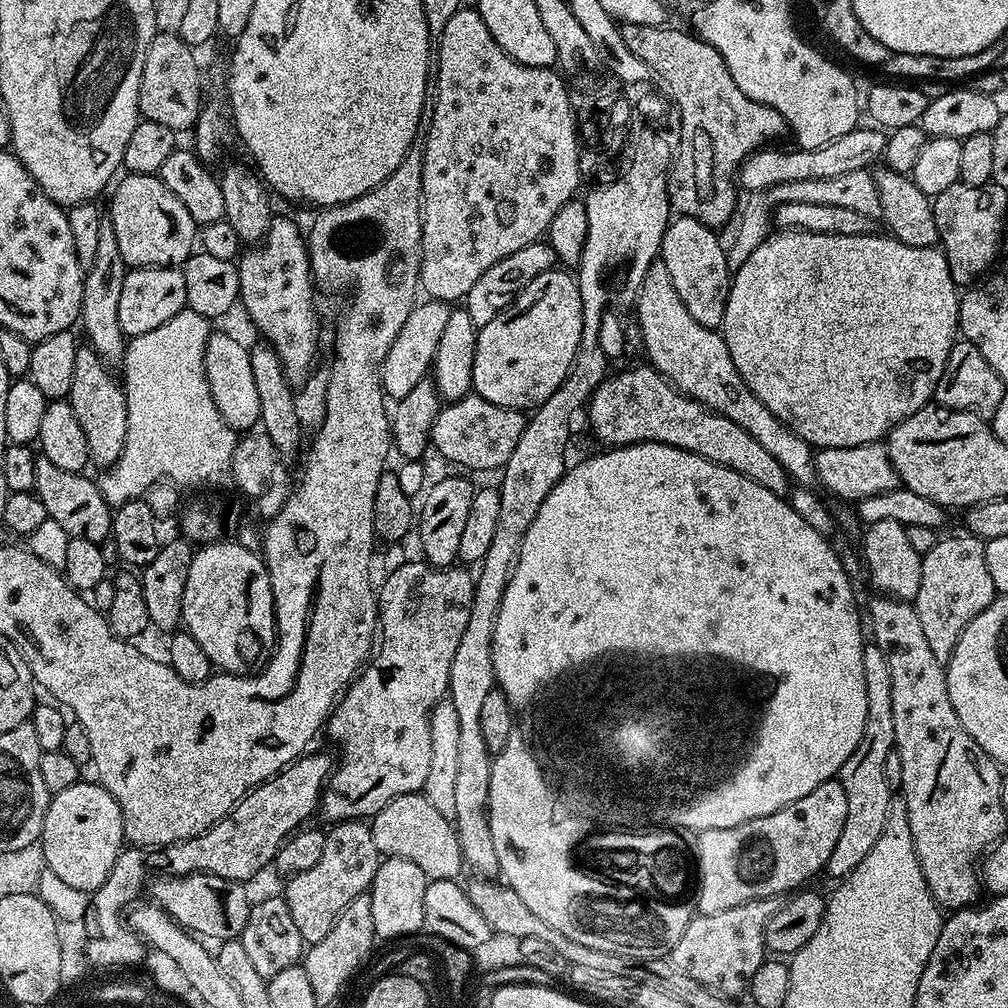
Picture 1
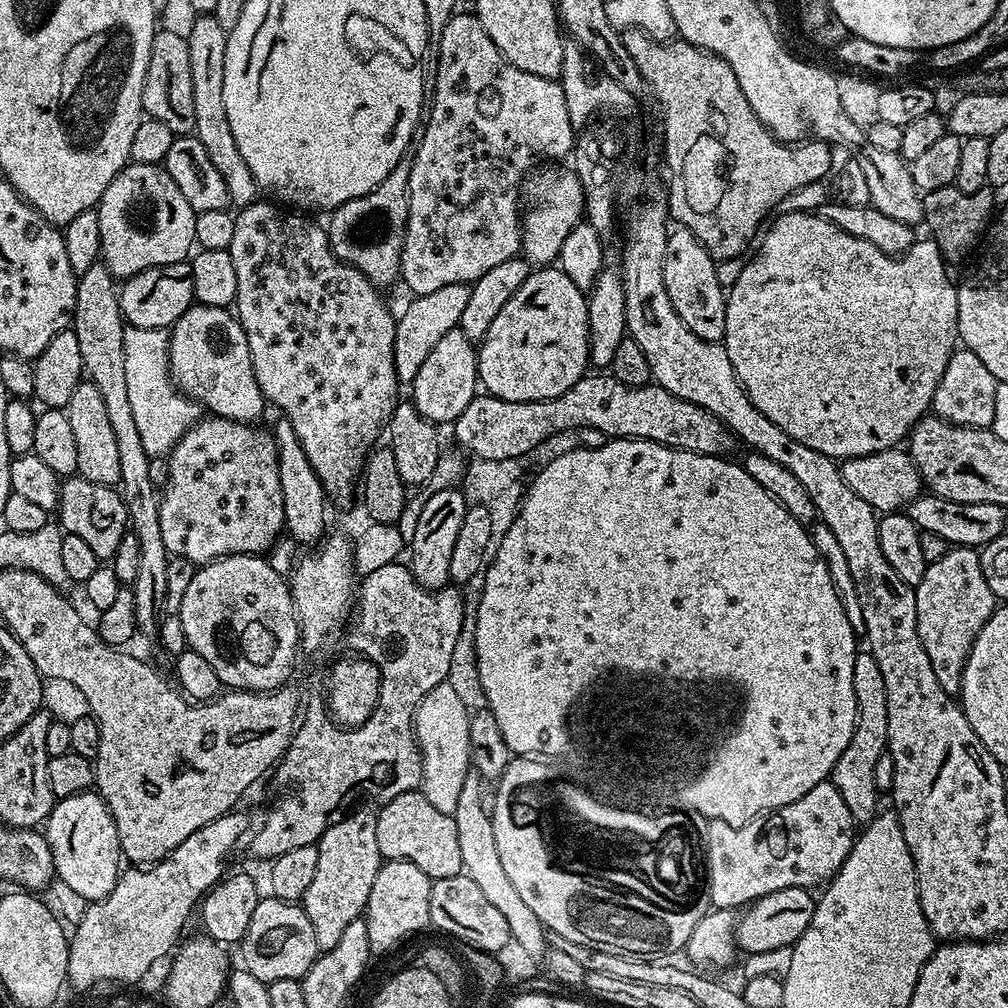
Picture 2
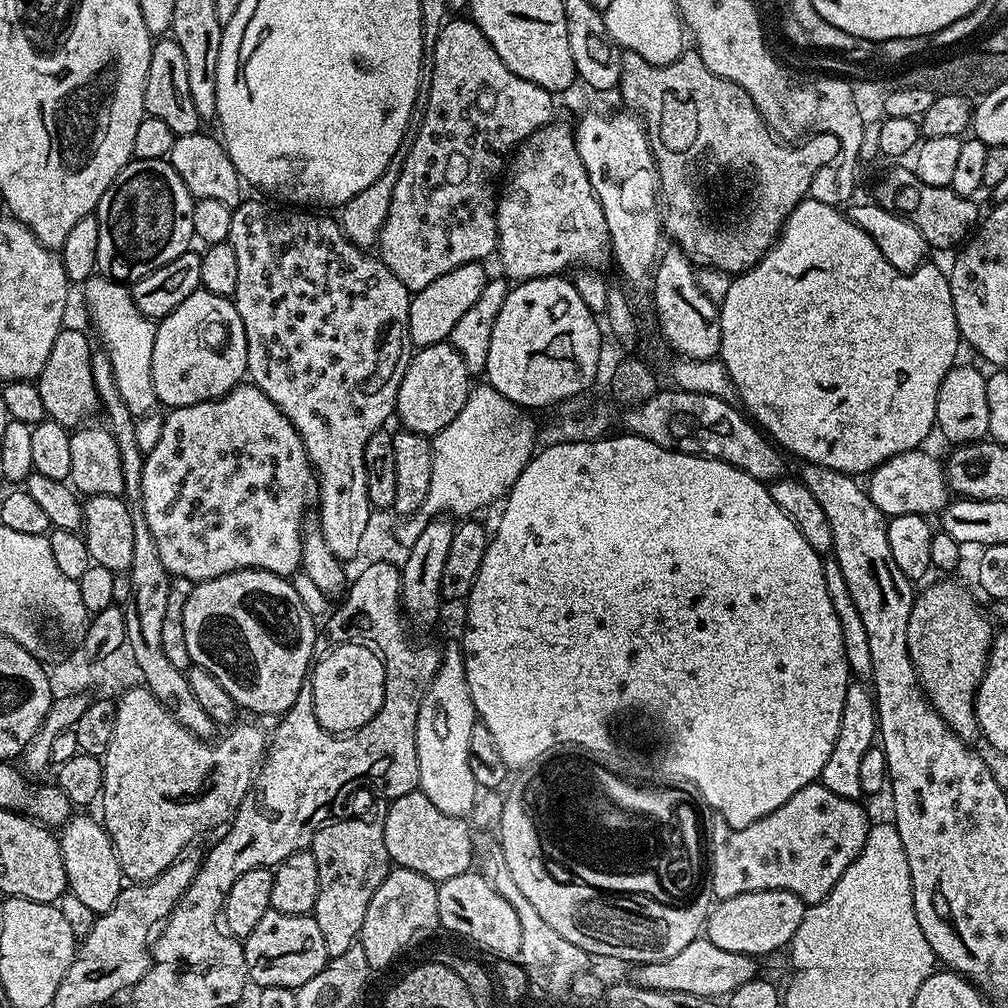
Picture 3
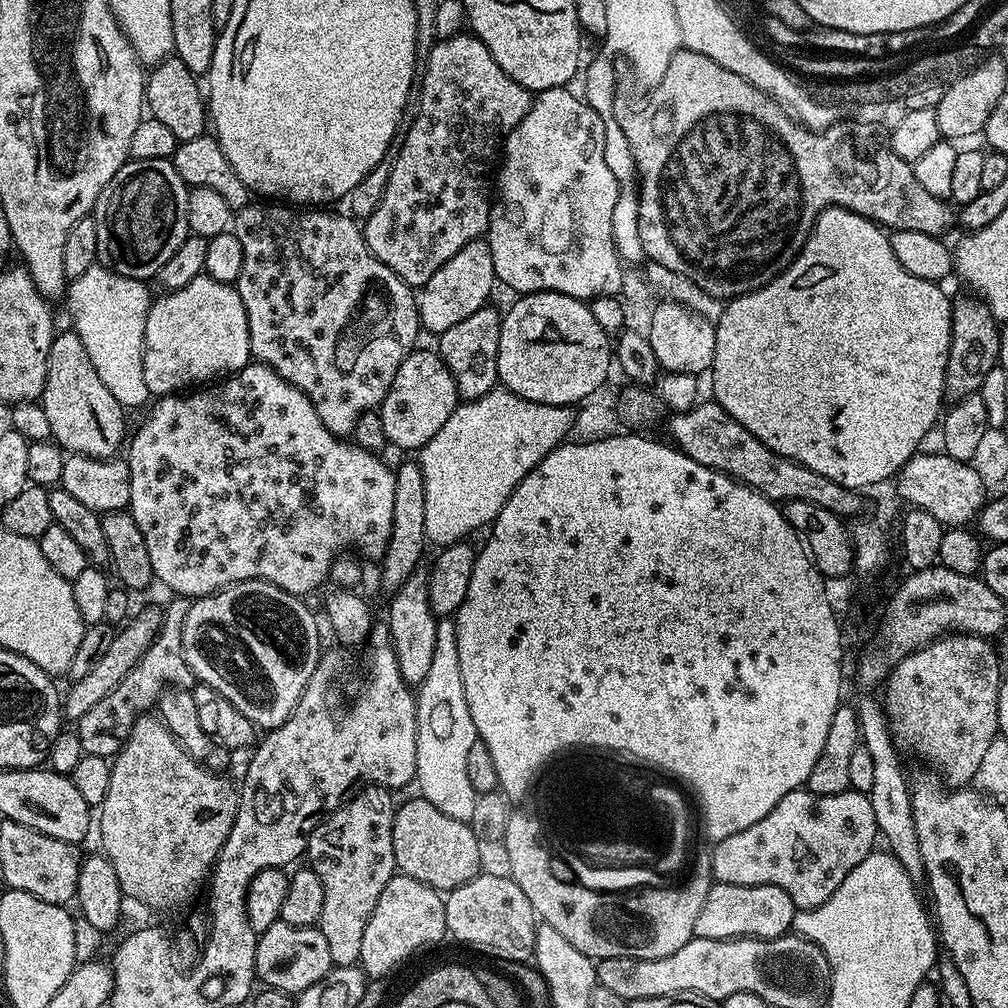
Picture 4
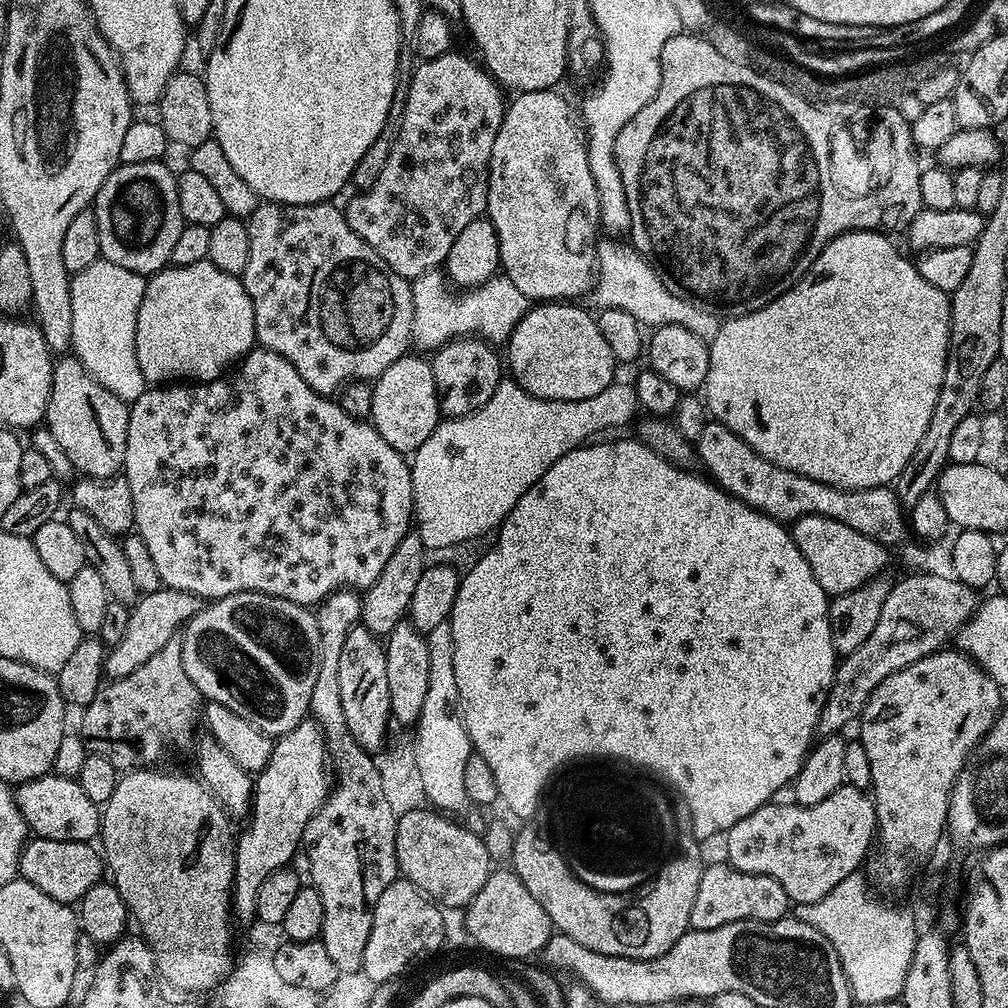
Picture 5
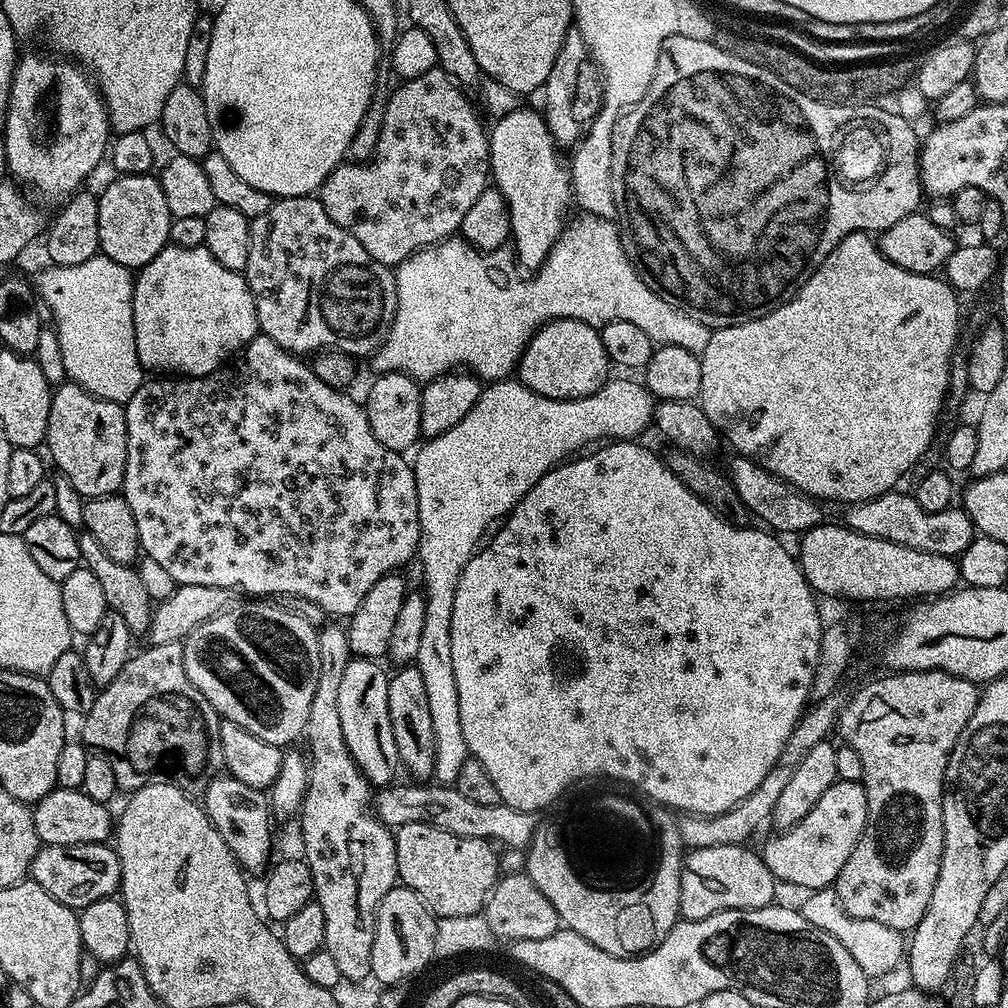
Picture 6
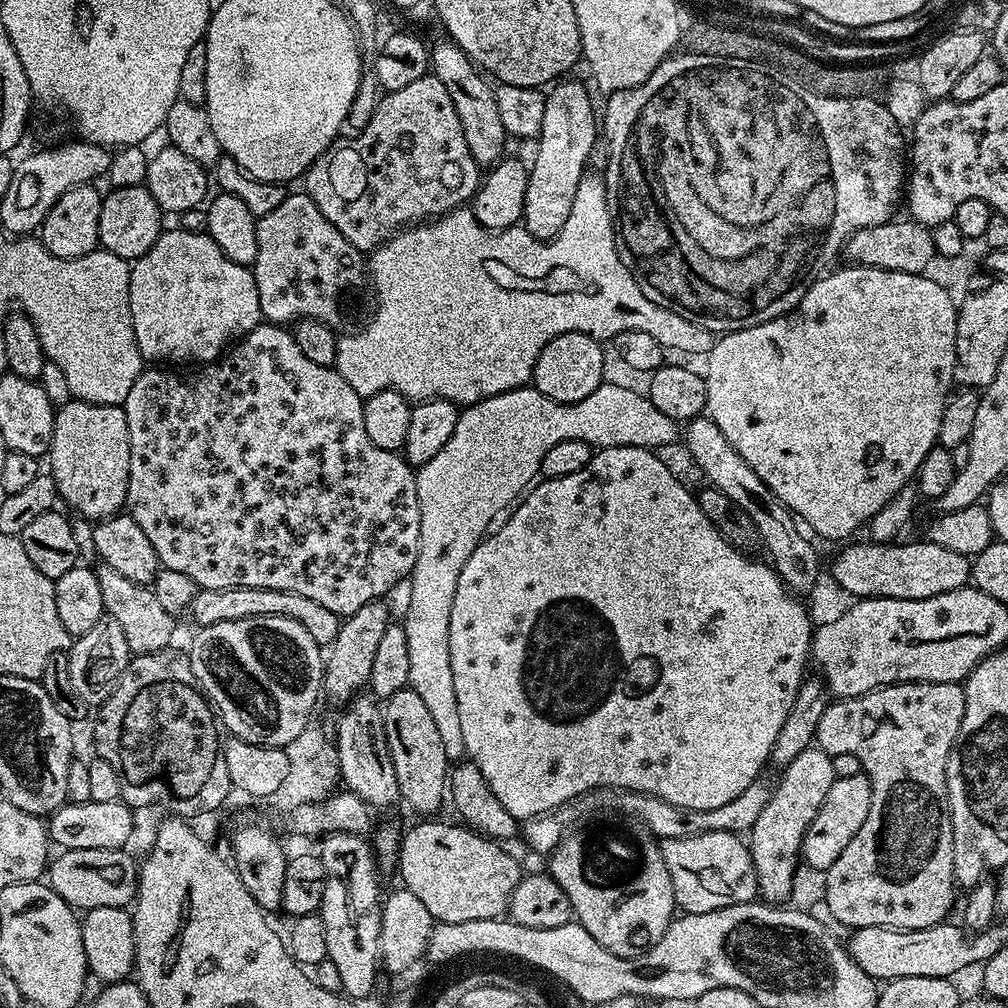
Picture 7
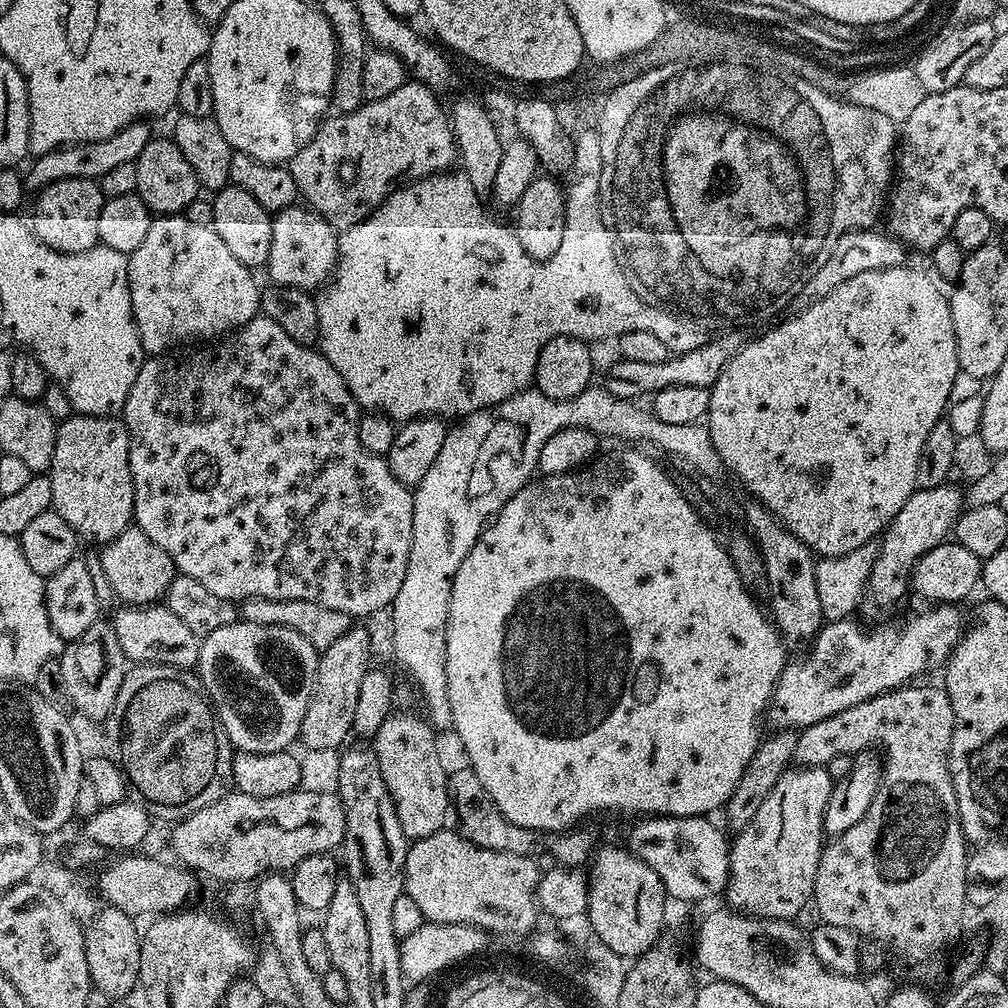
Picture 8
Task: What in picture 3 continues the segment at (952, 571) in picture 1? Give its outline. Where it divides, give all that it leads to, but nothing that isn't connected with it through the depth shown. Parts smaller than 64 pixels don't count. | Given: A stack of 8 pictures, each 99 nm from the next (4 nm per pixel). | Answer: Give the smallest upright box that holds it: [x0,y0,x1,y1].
[906,578,994,742]

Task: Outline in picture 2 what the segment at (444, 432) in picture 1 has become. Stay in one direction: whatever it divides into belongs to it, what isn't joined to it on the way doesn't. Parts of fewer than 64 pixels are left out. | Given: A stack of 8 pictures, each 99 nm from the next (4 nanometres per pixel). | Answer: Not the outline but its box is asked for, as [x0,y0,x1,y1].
[454,374,734,460]

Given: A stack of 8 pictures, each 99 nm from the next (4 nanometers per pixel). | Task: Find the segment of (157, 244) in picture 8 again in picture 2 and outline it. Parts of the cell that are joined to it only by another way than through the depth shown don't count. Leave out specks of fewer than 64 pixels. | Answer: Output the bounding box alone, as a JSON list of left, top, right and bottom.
[168,303,266,422]

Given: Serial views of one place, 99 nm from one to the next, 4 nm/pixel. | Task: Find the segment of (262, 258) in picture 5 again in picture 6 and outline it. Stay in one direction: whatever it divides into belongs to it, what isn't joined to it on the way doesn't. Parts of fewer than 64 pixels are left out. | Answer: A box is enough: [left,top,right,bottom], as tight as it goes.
[242,195,398,358]

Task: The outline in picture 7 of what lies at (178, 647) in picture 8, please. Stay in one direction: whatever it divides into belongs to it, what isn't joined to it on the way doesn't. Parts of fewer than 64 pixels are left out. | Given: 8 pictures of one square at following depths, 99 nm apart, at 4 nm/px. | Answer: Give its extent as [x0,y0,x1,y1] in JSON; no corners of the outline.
[95,562,174,656]

